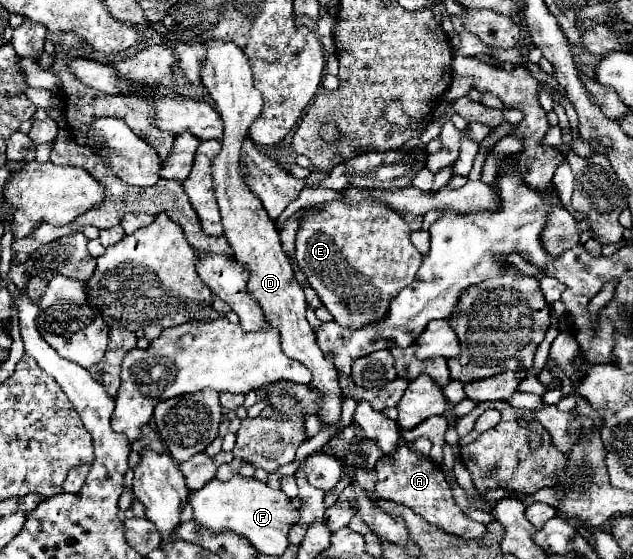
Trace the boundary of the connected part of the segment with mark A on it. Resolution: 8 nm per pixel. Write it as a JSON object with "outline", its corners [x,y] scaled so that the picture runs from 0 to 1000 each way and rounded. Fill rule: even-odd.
{"outline":[[[633,796],[618,814],[608,814],[605,821],[599,821],[599,828],[592,832],[592,843],[596,843],[592,878],[602,893],[643,903],[659,921],[665,921],[671,932],[678,932],[681,939],[690,939],[703,953],[712,953],[731,964],[754,964],[766,957],[766,939],[735,925],[735,918],[722,907],[697,835],[681,818],[668,818],[649,800]]]}

